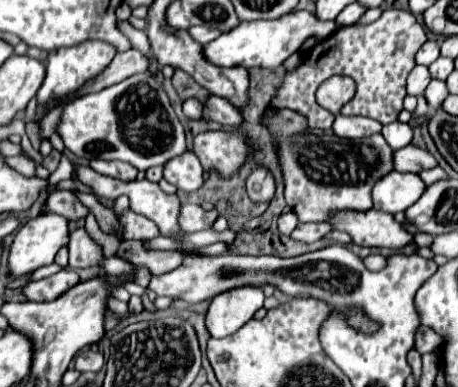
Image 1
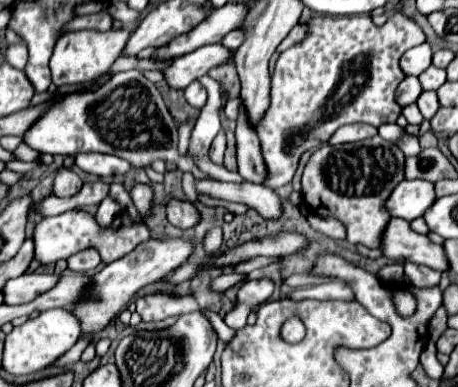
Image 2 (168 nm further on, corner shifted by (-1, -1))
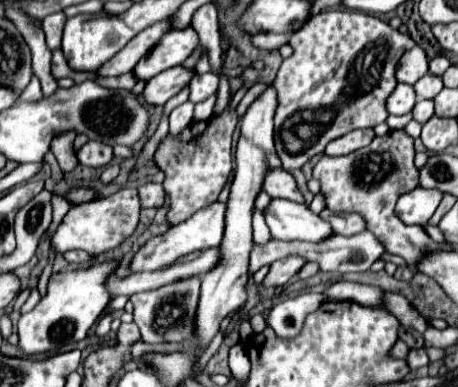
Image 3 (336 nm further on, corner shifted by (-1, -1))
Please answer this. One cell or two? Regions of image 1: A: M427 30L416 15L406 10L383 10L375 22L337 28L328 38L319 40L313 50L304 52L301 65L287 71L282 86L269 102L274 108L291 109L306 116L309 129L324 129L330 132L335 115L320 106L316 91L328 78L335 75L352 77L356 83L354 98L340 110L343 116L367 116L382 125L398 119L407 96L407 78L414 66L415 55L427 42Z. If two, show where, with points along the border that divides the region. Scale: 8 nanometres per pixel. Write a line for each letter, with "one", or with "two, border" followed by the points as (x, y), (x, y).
A: one

